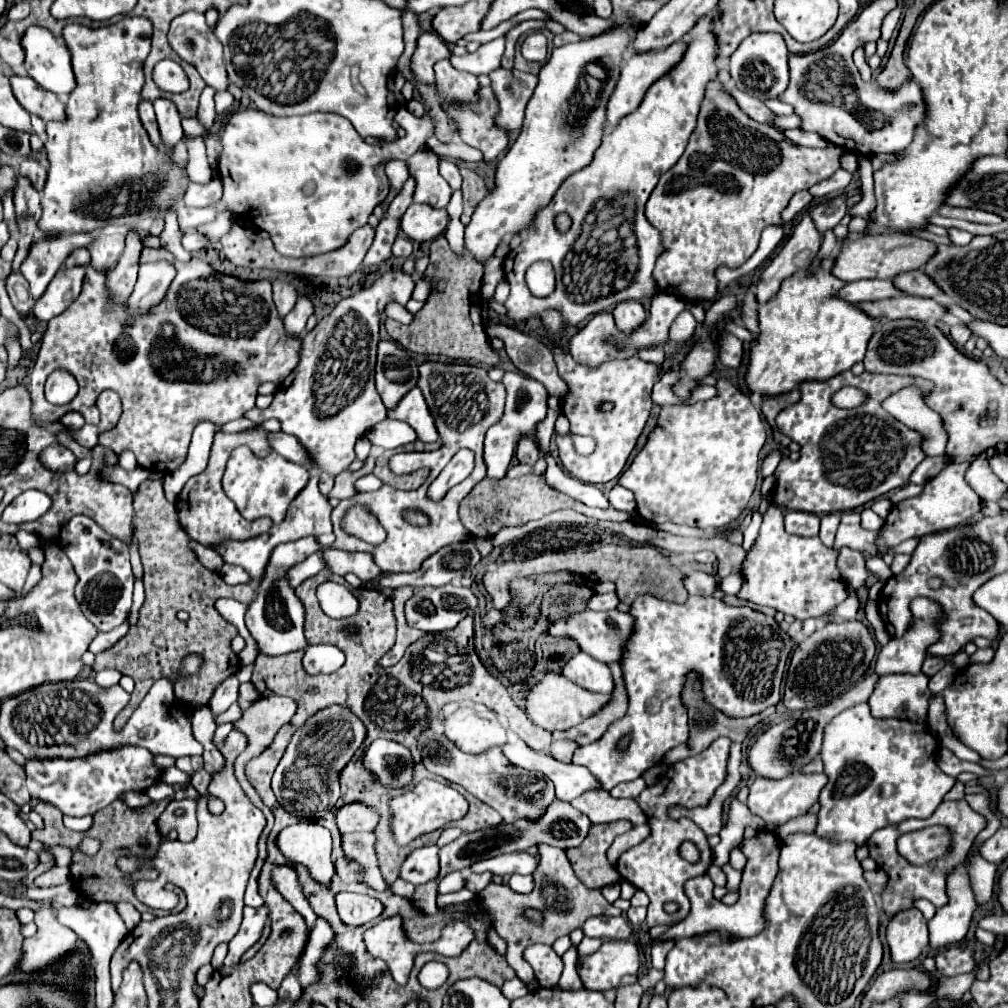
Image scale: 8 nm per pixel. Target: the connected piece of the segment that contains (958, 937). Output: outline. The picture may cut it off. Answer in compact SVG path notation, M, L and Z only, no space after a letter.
M968 861L954 867L954 871L950 873L948 897L950 897L950 903L938 909L936 915L928 921L930 951L940 951L940 949L946 949L948 945L960 943L968 933L968 925L976 909L974 893L968 881Z

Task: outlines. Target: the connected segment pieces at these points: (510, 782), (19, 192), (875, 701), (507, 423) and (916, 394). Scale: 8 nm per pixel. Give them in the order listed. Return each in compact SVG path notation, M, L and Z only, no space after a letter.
M426 729L418 739L418 749L430 773L462 785L468 793L496 809L506 823L516 823L516 819L540 819L540 815L544 815L544 811L548 809L548 803L552 803L554 799L554 785L548 777L512 765L498 747L488 749L480 755L468 755L462 753L444 735Z
M18 177L18 185L14 191L14 205L16 205L16 219L20 225L20 233L18 233L18 251L12 261L12 273L20 271L22 261L28 257L30 245L36 237L36 221L40 217L40 193L24 177Z
M884 675L868 705L874 717L896 717L896 719L918 719L928 717L928 677L920 675Z
M506 371L504 379L502 379L504 387L506 387L506 407L504 407L504 415L500 419L500 423L492 425L486 431L486 439L484 439L484 461L488 467L488 477L490 479L504 479L508 465L512 461L514 449L520 443L520 439L532 439L540 451L540 455L544 457L538 439L536 439L536 425L546 417L548 413L548 391L536 381L536 379L528 379L524 373L520 371Z
M906 387L890 395L884 401L884 409L898 421L906 423L910 429L922 433L922 449L926 451L926 455L945 455L948 435L944 431L944 423L940 415L924 403L918 387Z

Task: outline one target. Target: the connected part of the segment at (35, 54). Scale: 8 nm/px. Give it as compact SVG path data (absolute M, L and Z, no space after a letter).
M30 27L22 37L22 47L26 51L24 67L40 87L60 97L72 93L76 79L70 65L70 51L62 37L54 37L42 27Z

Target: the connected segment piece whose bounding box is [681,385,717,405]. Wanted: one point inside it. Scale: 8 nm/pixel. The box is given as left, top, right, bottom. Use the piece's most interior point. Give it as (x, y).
(703, 393)

